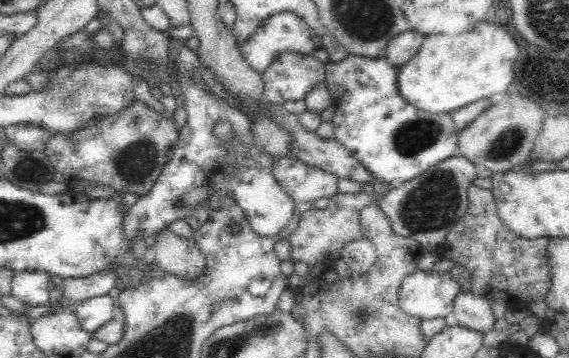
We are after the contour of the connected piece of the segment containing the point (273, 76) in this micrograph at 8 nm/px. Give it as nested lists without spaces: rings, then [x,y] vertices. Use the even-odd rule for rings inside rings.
[[[285,52],[262,74],[263,97],[267,102],[304,99],[313,85],[326,81],[326,65],[303,54]]]

